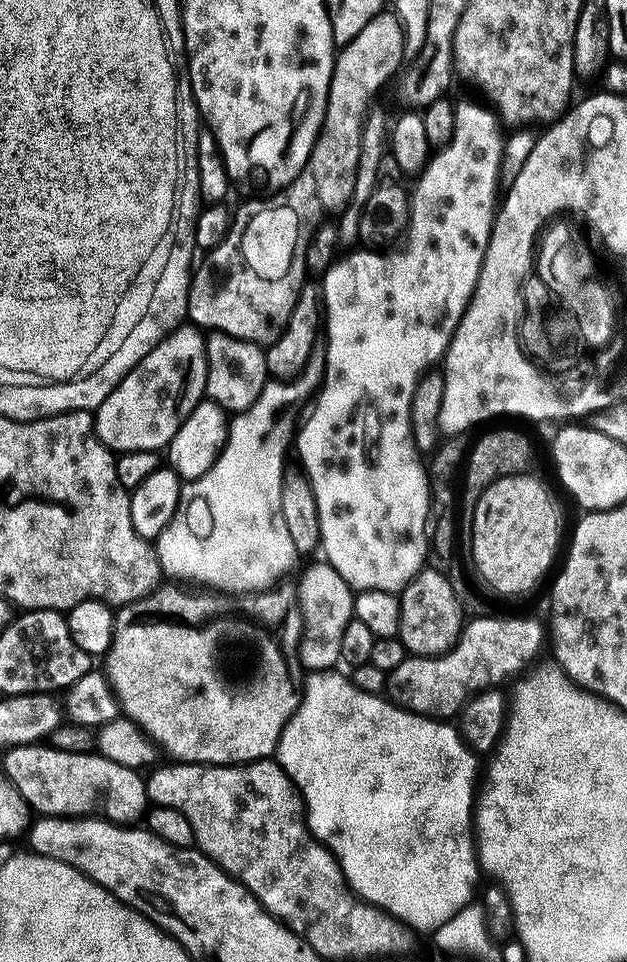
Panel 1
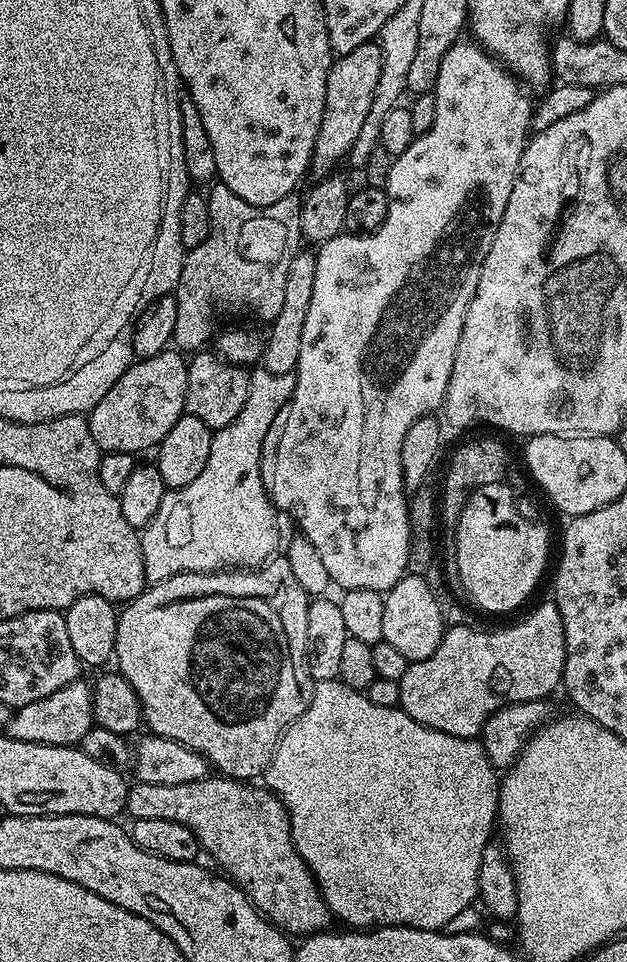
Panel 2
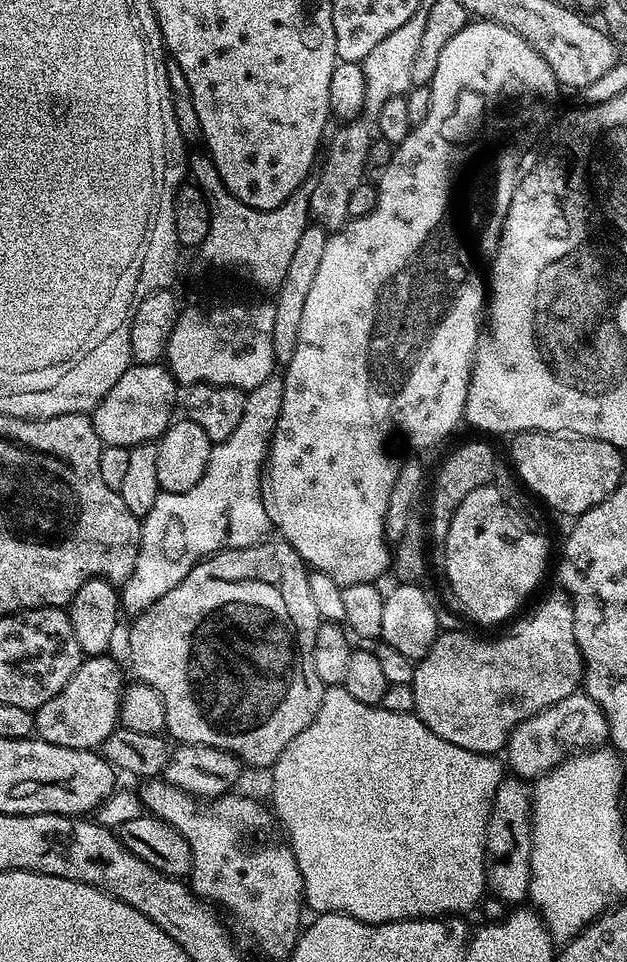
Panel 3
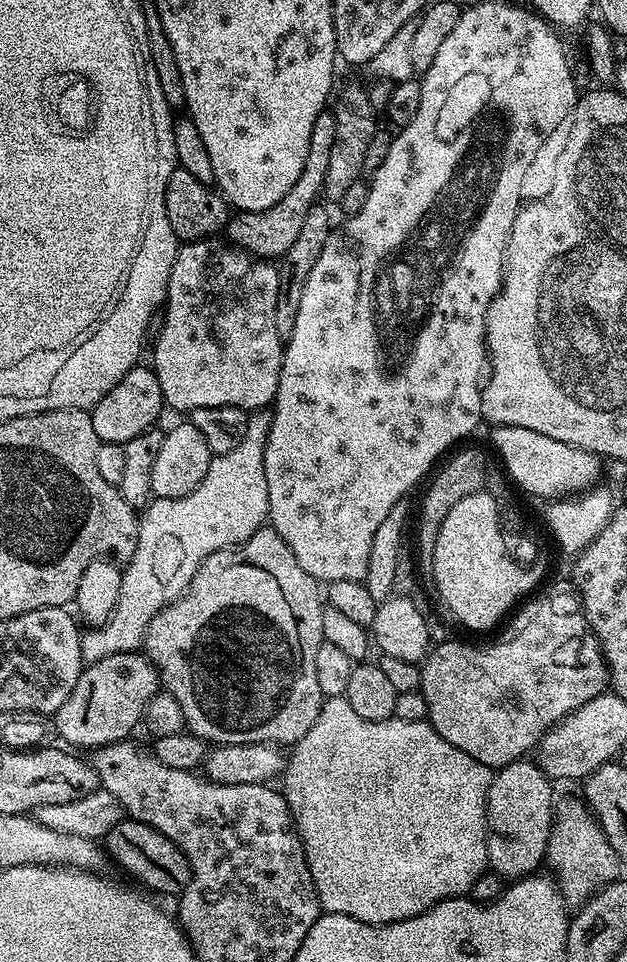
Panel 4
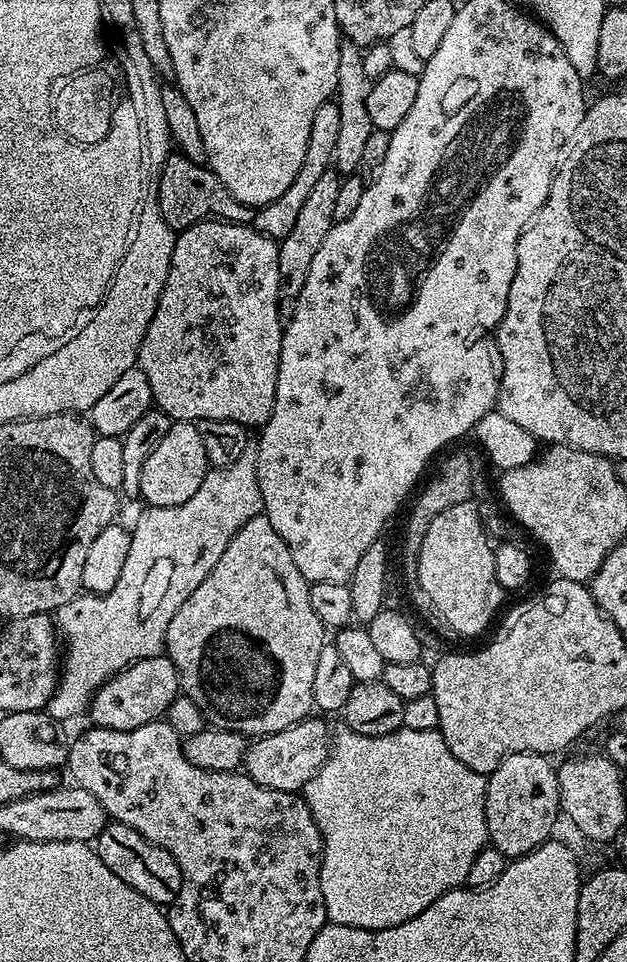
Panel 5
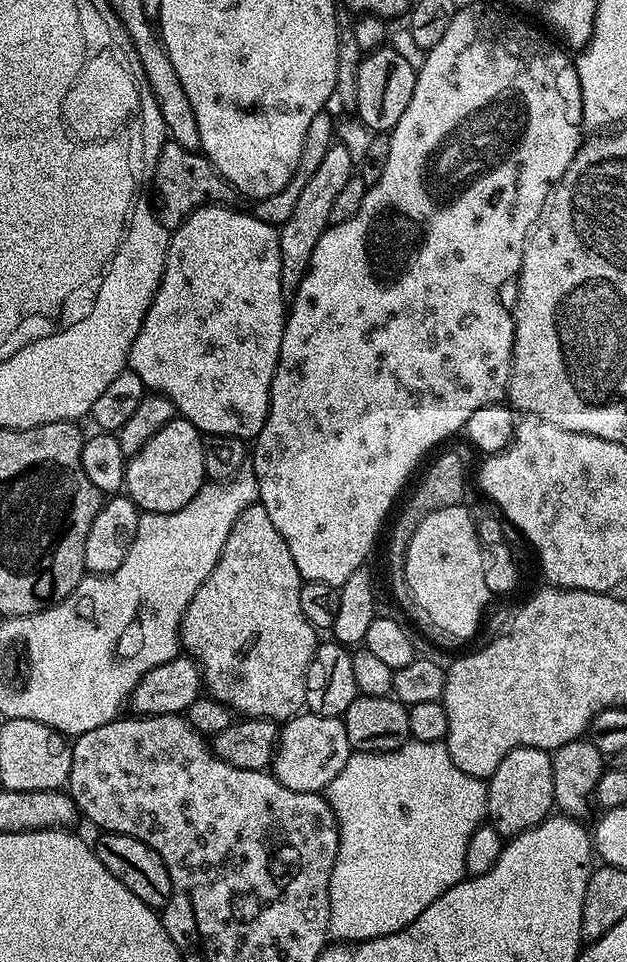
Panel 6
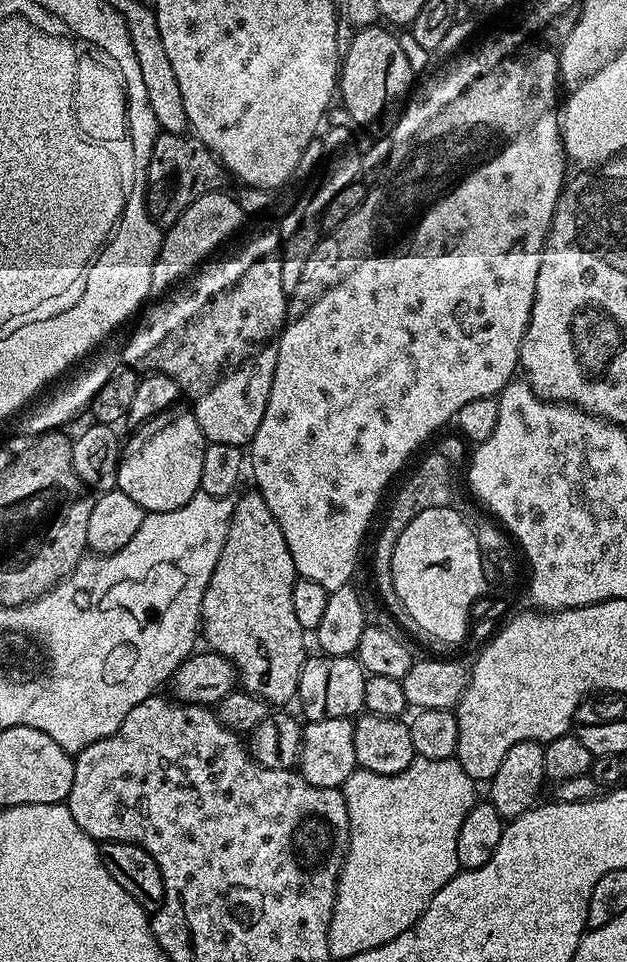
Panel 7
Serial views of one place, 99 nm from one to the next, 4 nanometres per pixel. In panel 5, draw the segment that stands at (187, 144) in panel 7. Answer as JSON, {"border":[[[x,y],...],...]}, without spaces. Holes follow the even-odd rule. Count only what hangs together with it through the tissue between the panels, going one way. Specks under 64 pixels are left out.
{"border":[[[171,154],[164,160],[160,168],[160,181],[155,181],[154,198],[160,207],[162,218],[166,218],[166,226],[179,234],[203,220],[224,220],[227,224],[251,225],[254,220],[254,210],[249,204],[238,202],[226,186],[212,173],[212,169],[190,162],[190,158],[179,154]]]}

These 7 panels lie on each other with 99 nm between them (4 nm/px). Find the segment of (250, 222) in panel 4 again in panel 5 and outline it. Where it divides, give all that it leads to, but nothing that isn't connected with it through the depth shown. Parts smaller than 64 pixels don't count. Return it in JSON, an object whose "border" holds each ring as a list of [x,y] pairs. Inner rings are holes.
{"border":[[[330,99],[314,114],[314,123],[310,126],[310,142],[306,142],[306,158],[302,162],[302,170],[294,174],[294,182],[290,182],[290,187],[274,202],[255,209],[254,226],[262,234],[273,238],[283,238],[290,234],[290,229],[294,227],[294,222],[298,218],[298,213],[302,210],[302,205],[306,203],[306,198],[310,195],[310,189],[333,167],[333,154],[335,143],[338,137],[338,130],[341,125],[341,115],[336,105],[335,99]]]}

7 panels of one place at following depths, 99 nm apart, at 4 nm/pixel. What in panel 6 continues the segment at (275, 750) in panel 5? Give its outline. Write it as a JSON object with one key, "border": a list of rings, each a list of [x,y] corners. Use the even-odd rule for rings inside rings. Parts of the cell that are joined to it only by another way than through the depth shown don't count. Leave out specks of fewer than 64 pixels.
{"border":[[[306,710],[283,723],[273,757],[272,773],[276,780],[282,782],[282,786],[290,790],[321,793],[342,772],[351,755],[343,719],[314,715]]]}

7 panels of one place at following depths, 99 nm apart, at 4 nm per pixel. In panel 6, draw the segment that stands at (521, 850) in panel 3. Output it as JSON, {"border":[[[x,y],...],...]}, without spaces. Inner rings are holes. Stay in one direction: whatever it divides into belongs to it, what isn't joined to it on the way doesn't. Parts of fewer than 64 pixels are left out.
{"border":[[[519,748],[510,750],[506,758],[494,770],[494,774],[487,777],[488,785],[488,815],[487,823],[498,830],[498,834],[511,838],[538,826],[548,819],[553,811],[554,774],[552,773],[551,755],[543,748]]]}

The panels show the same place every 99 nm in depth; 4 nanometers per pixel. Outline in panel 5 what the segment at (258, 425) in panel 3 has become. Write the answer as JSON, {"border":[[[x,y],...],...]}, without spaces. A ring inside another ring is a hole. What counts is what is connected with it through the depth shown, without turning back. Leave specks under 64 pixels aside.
{"border":[[[252,450],[244,452],[242,458],[238,458],[238,462],[234,462],[230,466],[209,470],[202,486],[198,486],[198,491],[188,501],[182,502],[182,506],[145,507],[144,513],[137,518],[136,525],[131,525],[130,554],[126,554],[126,562],[122,565],[122,574],[118,578],[118,582],[114,582],[114,590],[103,594],[78,595],[70,602],[66,602],[66,606],[62,606],[60,611],[55,613],[54,619],[58,625],[59,635],[62,637],[62,671],[60,683],[56,685],[56,692],[52,695],[52,701],[49,702],[46,709],[48,715],[57,722],[65,722],[64,720],[70,719],[71,716],[81,715],[83,717],[87,713],[89,704],[92,703],[92,696],[110,677],[117,676],[123,668],[134,662],[161,655],[165,651],[164,639],[166,638],[166,630],[170,626],[170,618],[174,618],[178,606],[182,606],[182,602],[186,602],[186,598],[190,598],[190,594],[194,594],[194,590],[198,590],[198,586],[202,586],[202,578],[206,578],[206,574],[210,574],[210,570],[214,570],[218,558],[222,558],[222,550],[226,550],[226,546],[234,538],[234,534],[238,534],[238,530],[242,530],[242,526],[246,526],[246,522],[250,522],[250,518],[261,515],[263,510],[262,490],[258,490],[258,478],[256,477],[256,454]]]}

